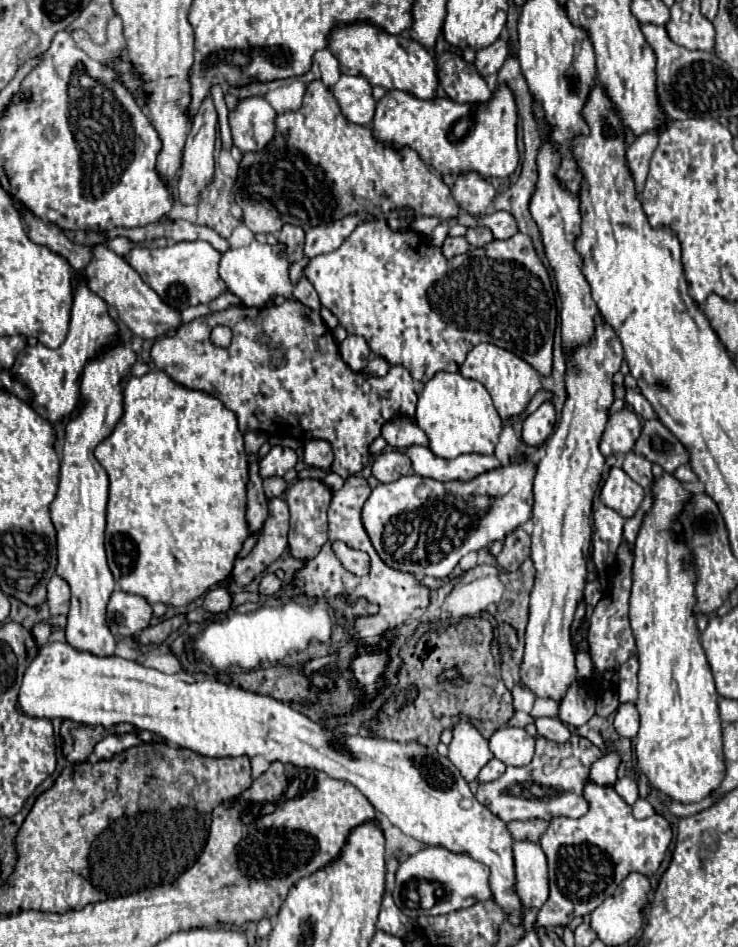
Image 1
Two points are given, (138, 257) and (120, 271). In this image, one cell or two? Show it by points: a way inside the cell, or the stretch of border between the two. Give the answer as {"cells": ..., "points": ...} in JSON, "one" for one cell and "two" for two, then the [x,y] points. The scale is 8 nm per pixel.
{"cells":"two","points":[[125,257],[127,264],[151,286],[167,306],[180,311]]}

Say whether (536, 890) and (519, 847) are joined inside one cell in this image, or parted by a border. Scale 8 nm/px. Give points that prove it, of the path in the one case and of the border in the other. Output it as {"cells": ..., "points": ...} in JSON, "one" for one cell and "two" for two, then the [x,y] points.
{"cells":"one","points":[[538,880]]}

